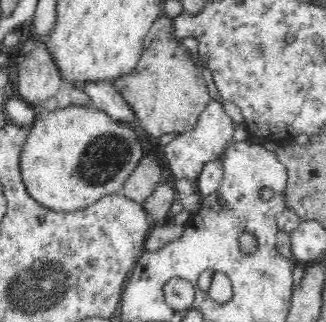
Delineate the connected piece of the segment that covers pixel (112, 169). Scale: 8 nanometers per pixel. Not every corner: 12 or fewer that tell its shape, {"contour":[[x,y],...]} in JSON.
{"contour":[[93,107],[39,111],[19,166],[29,197],[71,212],[118,194],[143,157]]}

